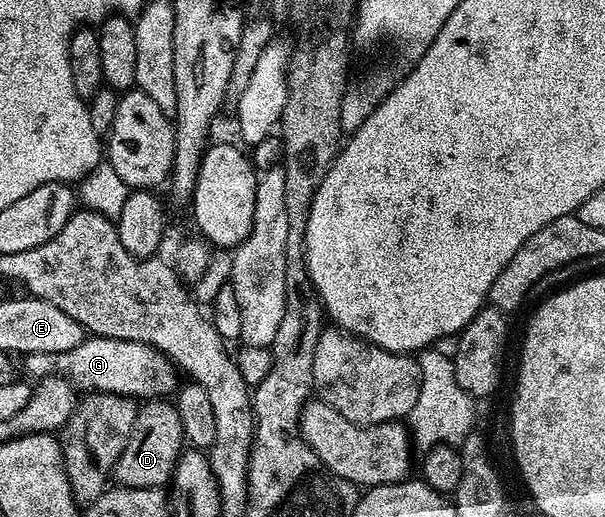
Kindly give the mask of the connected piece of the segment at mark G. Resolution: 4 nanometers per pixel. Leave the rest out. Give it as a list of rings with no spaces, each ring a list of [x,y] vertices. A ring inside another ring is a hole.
[[[100,335],[84,338],[77,349],[69,349],[65,353],[29,353],[22,356],[21,371],[22,374],[24,371],[25,374],[32,375],[27,377],[35,381],[47,376],[67,380],[79,393],[104,393],[124,397],[167,397],[181,383],[175,364],[151,344],[121,341]]]

